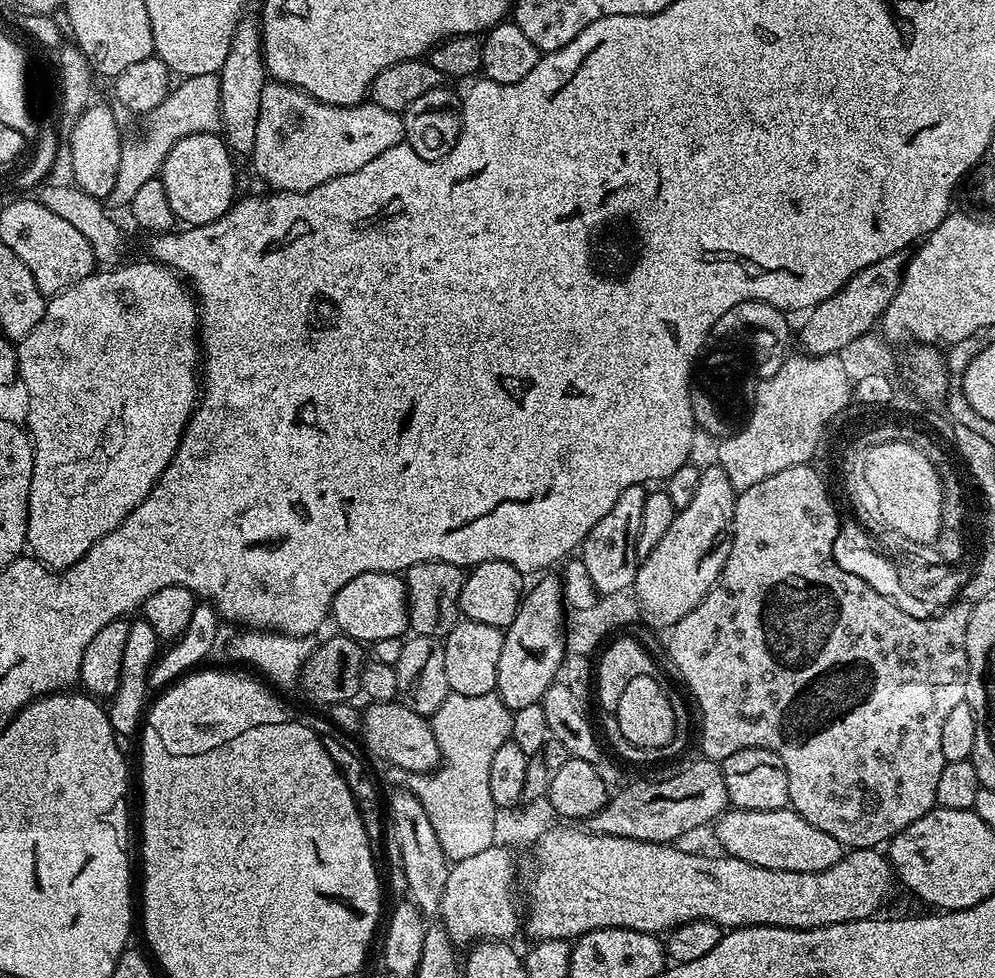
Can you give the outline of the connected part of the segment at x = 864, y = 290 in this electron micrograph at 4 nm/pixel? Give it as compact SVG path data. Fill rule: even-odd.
M903 251L878 258L878 262L858 270L858 274L848 279L835 294L811 309L800 328L800 344L804 347L801 349L810 356L835 356L856 338L871 333L890 306L894 294L898 294L908 257L909 253Z

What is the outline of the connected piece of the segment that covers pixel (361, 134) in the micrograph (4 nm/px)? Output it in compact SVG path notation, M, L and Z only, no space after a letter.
M268 82L265 83L262 90L262 106L258 110L258 134L254 140L254 150L250 157L250 163L252 163L253 170L269 184L269 189L277 192L309 192L314 190L314 186L322 186L322 182L330 182L330 178L342 178L342 174L354 174L354 170L362 170L362 166L366 166L366 162L374 162L374 158L378 158L378 154L403 143L405 143L404 118L399 112L382 110L382 106L371 102L361 102L354 106L323 104L321 100L316 100L308 92L303 92L301 88L295 88L292 84Z

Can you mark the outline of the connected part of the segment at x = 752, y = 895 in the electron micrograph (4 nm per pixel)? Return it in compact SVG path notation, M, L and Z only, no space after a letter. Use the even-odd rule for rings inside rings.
M551 826L541 834L535 843L531 845L532 860L536 863L536 869L532 872L532 881L528 884L528 916L523 917L523 931L532 935L533 941L538 940L566 940L575 941L576 937L584 936L594 930L603 928L625 928L626 930L638 930L639 932L650 932L653 934L667 934L672 929L682 926L686 922L695 920L709 920L719 924L721 929L731 930L734 928L753 928L754 926L770 926L771 928L825 928L851 920L870 920L877 915L876 912L888 900L894 885L894 873L892 863L888 861L887 855L880 848L853 848L845 851L841 859L821 872L795 873L794 870L766 870L762 866L754 866L750 862L742 862L730 855L720 856L695 856L692 852L683 852L672 844L655 844L654 842L642 842L634 838L620 838L618 836L607 836L597 832L589 832L580 826L564 826L568 828L557 828Z

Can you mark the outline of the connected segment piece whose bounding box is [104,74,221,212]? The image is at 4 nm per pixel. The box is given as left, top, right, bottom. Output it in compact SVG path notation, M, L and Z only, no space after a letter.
M200 74L181 79L177 88L173 87L168 96L150 113L145 115L142 138L136 136L125 139L121 148L120 166L116 177L116 186L104 199L107 209L129 207L135 192L143 183L155 179L166 154L184 137L196 133L217 133L220 127L220 79L218 74Z

